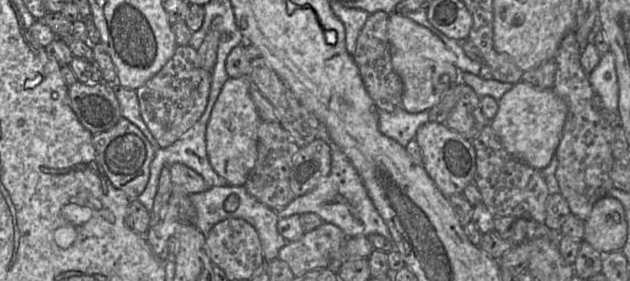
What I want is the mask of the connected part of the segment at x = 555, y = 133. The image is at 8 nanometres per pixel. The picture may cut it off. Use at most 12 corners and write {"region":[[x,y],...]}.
{"region":[[520,81],[489,124],[509,155],[541,171],[567,104]]}

